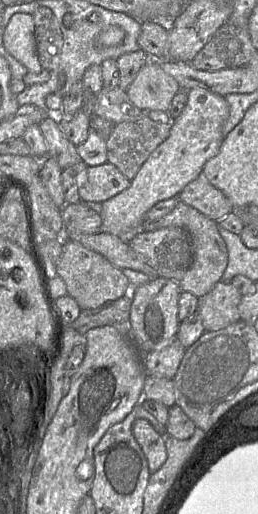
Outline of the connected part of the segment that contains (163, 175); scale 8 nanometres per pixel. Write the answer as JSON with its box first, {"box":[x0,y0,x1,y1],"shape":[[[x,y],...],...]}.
{"box":[99,88,229,243],"shape":[[[204,88],[187,90],[187,103],[182,113],[172,119],[167,139],[149,155],[127,189],[101,203],[102,210],[99,214],[102,219],[101,231],[115,235],[128,243],[142,232],[145,214],[159,201],[177,197],[188,183],[202,173],[205,163],[219,152],[224,140],[222,127],[228,114],[229,105],[224,96]]]}

